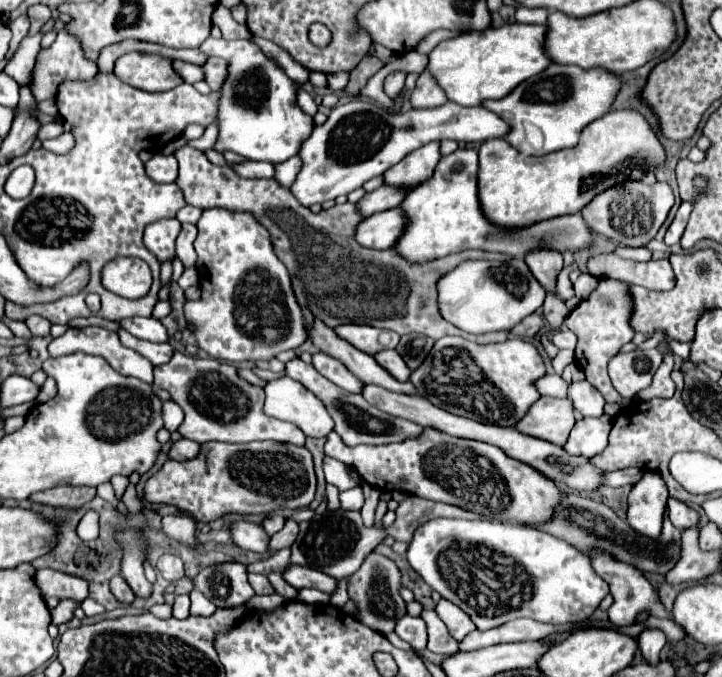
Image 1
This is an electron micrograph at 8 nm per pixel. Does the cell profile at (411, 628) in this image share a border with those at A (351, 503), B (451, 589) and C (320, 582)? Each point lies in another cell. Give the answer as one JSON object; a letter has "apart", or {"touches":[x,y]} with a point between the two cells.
{"A":"apart","B":"apart","C":"apart"}

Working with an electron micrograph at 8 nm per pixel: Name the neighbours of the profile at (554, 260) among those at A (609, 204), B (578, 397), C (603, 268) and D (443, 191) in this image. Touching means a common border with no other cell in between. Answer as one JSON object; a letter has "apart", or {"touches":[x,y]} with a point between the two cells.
{"A":"apart","B":"apart","C":"apart","D":{"touches":[543,247]}}

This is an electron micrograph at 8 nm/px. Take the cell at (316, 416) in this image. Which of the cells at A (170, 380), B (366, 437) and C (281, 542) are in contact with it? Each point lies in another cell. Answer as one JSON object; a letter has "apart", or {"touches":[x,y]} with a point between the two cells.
{"A":{"touches":[277,418]},"B":{"touches":[316,396]},"C":"apart"}

